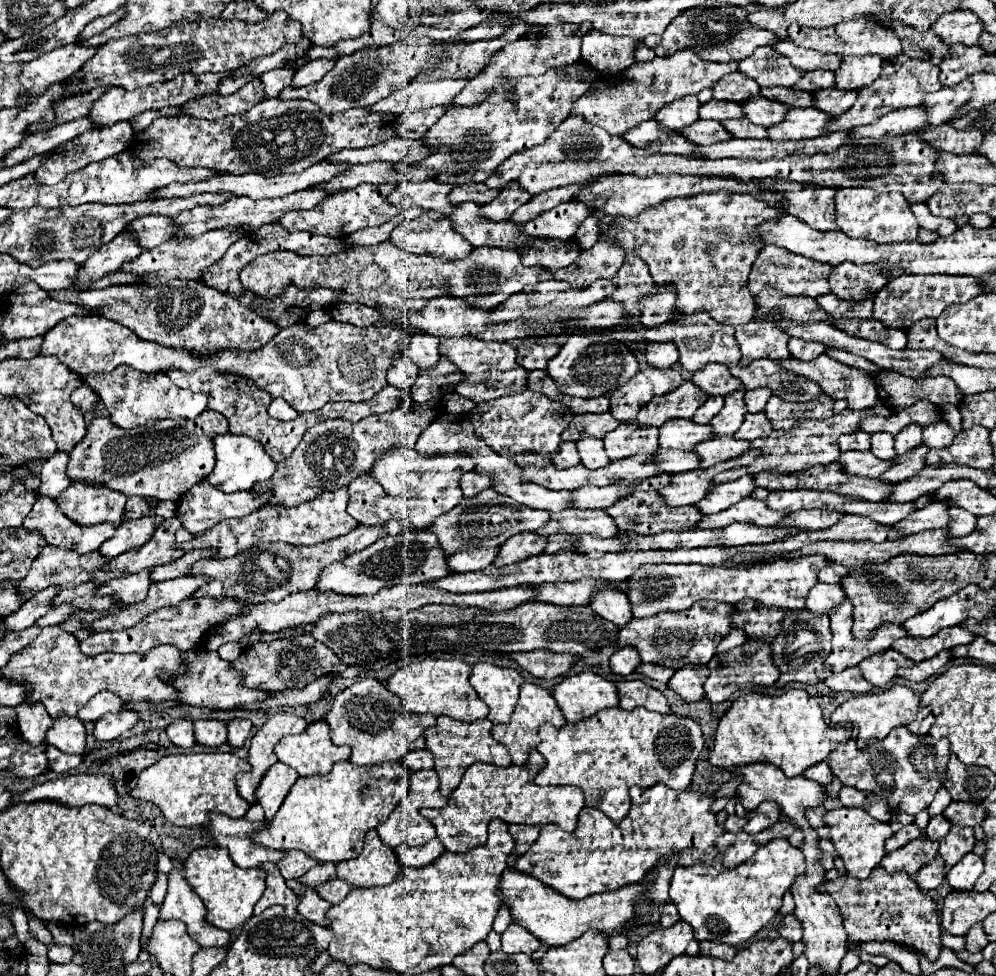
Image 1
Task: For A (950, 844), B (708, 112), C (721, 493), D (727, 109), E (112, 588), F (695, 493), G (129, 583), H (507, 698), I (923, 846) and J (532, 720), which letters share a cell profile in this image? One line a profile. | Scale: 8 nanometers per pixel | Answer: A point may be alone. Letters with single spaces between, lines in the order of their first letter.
A
B D
C
E G
F
H
I
J

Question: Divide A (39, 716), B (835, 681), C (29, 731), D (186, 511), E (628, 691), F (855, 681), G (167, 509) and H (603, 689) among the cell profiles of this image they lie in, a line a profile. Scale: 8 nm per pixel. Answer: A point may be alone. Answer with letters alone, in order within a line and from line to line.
A C
B F
D
E
G
H

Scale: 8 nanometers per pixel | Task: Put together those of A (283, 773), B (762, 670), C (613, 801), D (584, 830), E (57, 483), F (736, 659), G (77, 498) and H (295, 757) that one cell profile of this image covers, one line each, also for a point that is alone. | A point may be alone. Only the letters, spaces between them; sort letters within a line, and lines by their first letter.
A
B F
C
D
E
G
H

